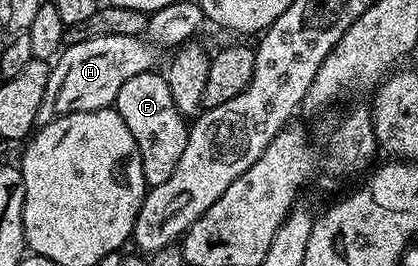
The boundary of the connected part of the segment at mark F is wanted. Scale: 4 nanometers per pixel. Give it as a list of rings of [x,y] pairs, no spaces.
[[[156,73],[139,74],[126,80],[114,103],[122,120],[126,120],[126,128],[130,128],[130,136],[134,136],[134,144],[138,144],[144,181],[149,187],[166,184],[166,180],[170,180],[174,167],[186,149],[189,128],[184,115],[178,112],[178,104],[174,104],[174,96],[170,96],[167,77]]]

